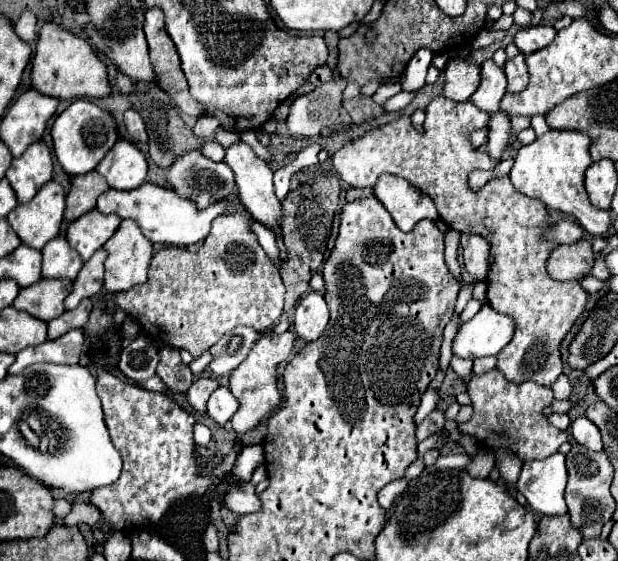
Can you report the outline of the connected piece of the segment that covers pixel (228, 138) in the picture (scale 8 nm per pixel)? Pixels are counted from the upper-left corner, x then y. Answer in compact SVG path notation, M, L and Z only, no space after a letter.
M219 127L219 129L215 131L215 141L217 141L217 143L221 143L223 147L229 147L231 143L239 141L239 133L235 133L235 131L227 131L227 129Z

